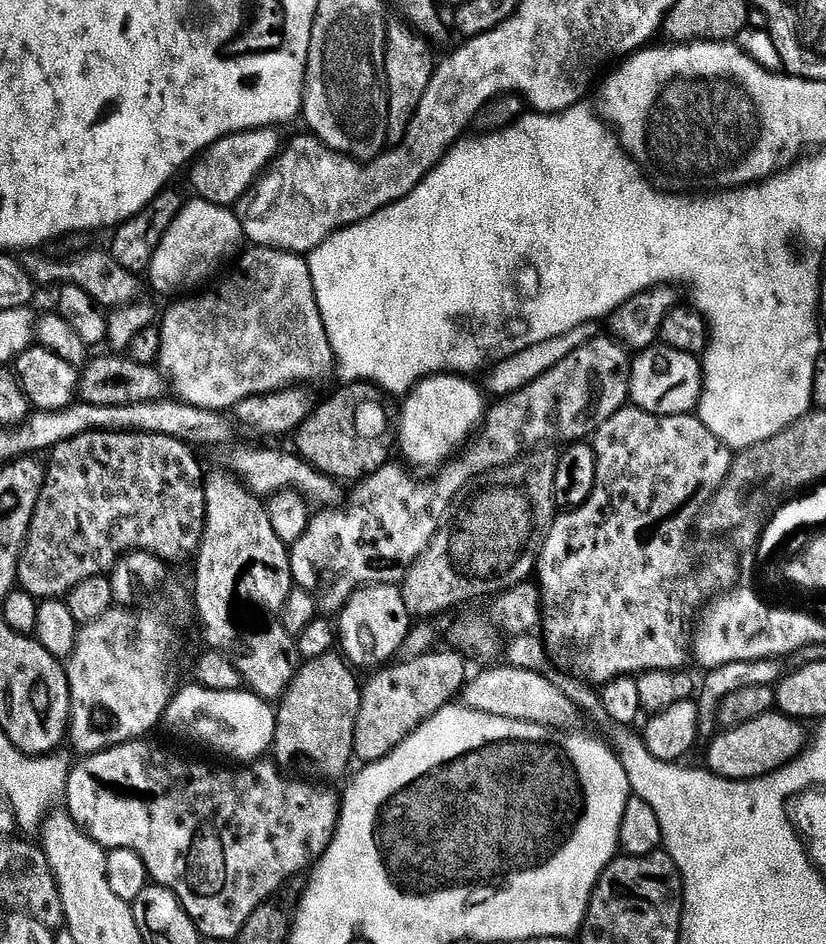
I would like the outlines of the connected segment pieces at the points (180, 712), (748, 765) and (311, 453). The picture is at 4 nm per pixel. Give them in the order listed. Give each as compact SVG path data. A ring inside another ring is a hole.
M195 682L173 695L162 724L184 740L193 740L228 760L240 760L236 762L259 761L276 736L276 713L269 701L247 690L219 692Z
M773 710L762 718L754 718L754 722L721 731L721 736L714 737L708 748L707 771L721 776L724 780L753 780L759 776L769 776L771 772L786 766L804 750L804 728L801 721Z
M348 382L333 394L329 400L324 400L315 405L312 409L312 415L309 416L306 425L306 433L304 444L308 447L306 451L306 459L308 463L313 464L315 468L322 474L331 476L337 482L345 482L344 480L352 480L351 482L359 482L364 479L366 474L376 472L379 468L383 468L386 460L384 456L388 452L388 412L384 409L381 393L377 391L371 384L363 382Z

